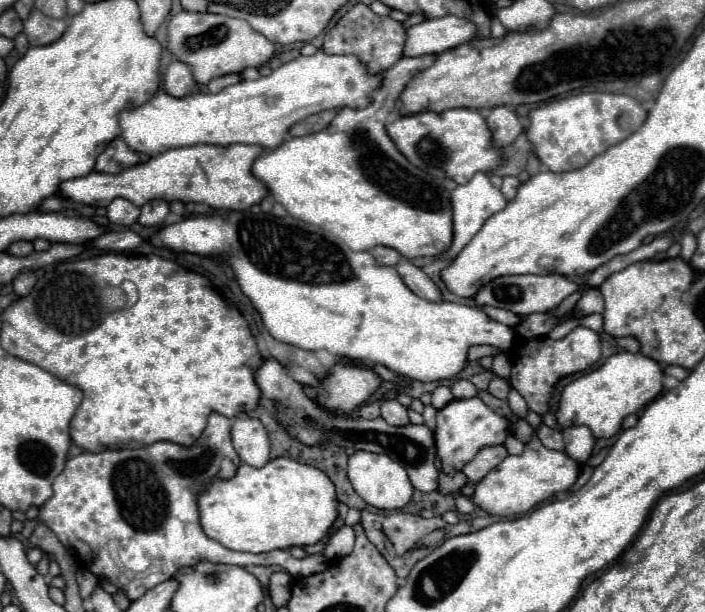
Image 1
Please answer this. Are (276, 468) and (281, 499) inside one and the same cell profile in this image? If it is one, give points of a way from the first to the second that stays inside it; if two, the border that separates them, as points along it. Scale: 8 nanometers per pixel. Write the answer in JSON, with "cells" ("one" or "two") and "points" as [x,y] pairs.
{"cells":"one","points":[[277,484]]}

